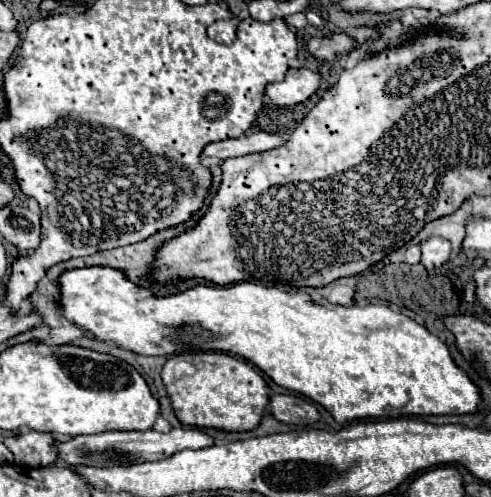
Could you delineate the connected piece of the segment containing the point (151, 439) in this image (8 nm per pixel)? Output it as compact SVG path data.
M172 428L170 432L154 432L154 430L144 430L144 432L102 432L102 434L90 434L90 436L76 436L70 442L60 444L60 460L74 466L74 464L84 464L84 466L122 466L122 464L138 464L146 460L160 460L168 458L174 452L180 452L184 448L190 450L200 450L212 444L212 438L198 428Z

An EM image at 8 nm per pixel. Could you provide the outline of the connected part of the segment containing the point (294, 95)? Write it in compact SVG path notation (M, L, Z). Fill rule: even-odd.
M290 68L284 82L270 84L266 94L276 106L296 106L306 102L320 88L320 74L310 68Z

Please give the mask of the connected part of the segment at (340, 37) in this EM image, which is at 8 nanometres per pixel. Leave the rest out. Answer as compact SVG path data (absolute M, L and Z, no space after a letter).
M332 34L330 38L314 38L308 42L310 54L318 60L336 60L354 48L354 40L346 34Z

